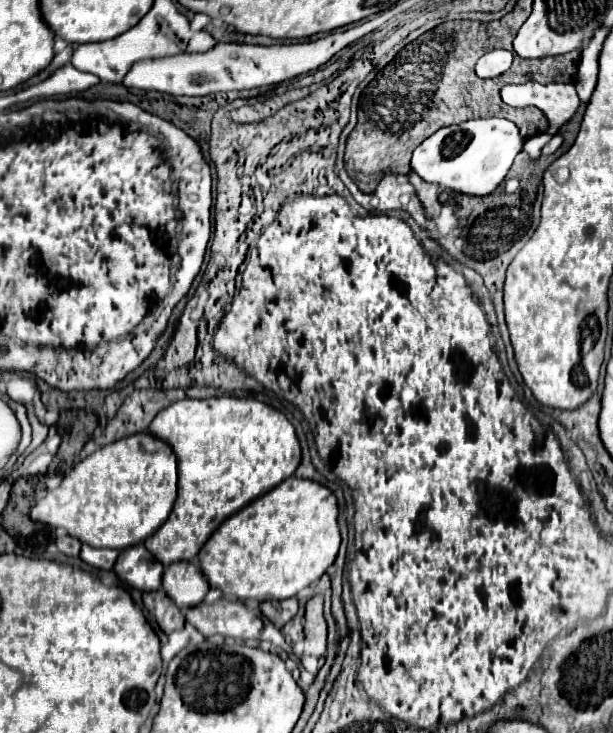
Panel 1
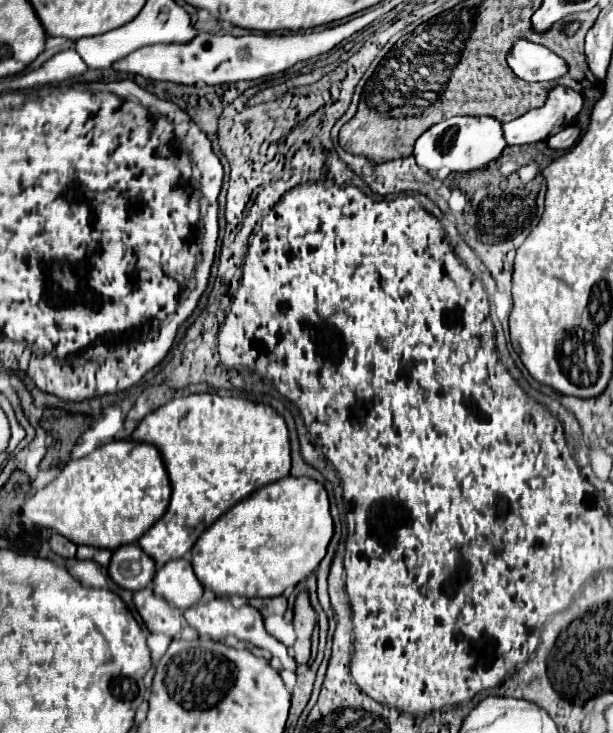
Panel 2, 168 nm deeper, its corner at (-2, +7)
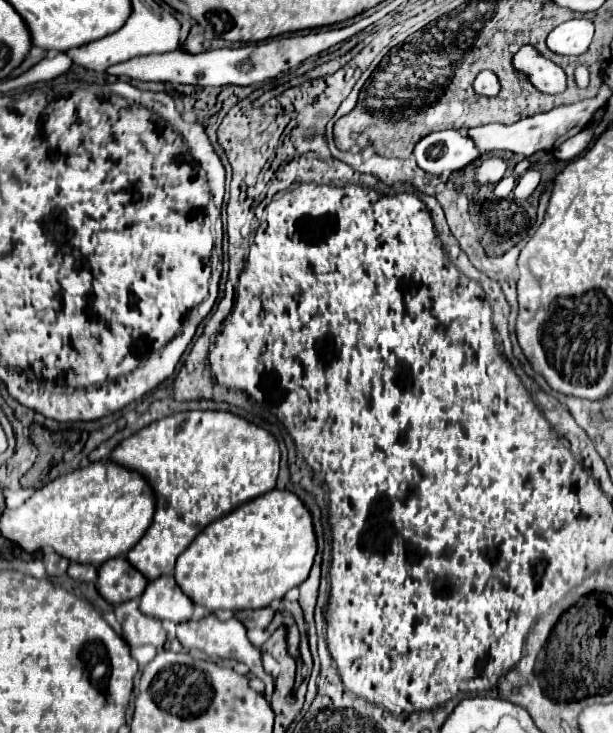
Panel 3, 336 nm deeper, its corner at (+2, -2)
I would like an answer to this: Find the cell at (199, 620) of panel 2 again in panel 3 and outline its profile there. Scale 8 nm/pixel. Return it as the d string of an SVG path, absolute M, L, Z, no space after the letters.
M210 613L210 615L202 617L200 621L184 621L184 623L178 623L176 637L180 639L182 647L186 647L186 649L200 649L200 651L204 651L208 655L218 655L218 657L236 659L236 661L246 663L250 667L250 671L266 683L264 695L268 699L272 697L272 693L274 693L274 677L264 671L264 667L262 667L262 651L250 643L250 639L246 635L246 627L236 617L232 617L228 621L220 621L214 613Z

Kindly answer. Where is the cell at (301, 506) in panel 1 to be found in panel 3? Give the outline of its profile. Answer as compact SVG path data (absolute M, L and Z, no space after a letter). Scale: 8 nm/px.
M272 489L240 505L240 509L228 513L228 517L208 525L208 529L204 529L204 533L200 533L200 537L196 537L196 541L192 541L192 545L180 555L180 561L176 561L174 577L180 589L196 605L204 605L210 613L218 609L262 609L268 607L274 599L282 599L292 587L298 587L302 581L306 581L316 551L318 543L310 509L292 491Z

